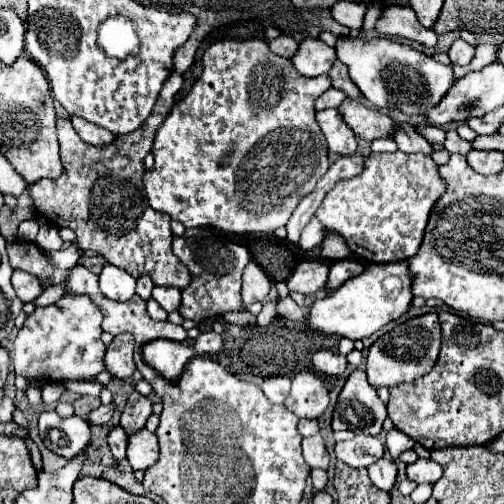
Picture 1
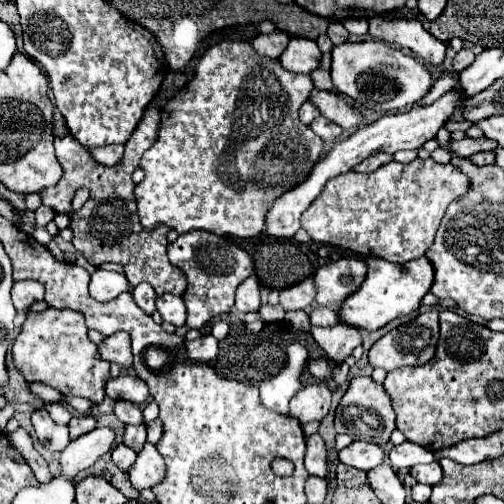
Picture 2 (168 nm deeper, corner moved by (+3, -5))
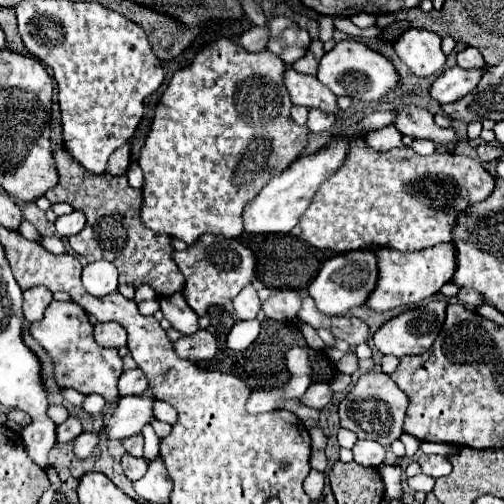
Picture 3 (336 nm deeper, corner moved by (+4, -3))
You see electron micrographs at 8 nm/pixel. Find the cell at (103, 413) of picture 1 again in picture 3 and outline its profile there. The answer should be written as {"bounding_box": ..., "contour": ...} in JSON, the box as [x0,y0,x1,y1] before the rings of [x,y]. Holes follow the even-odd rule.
{"bounding_box":[57,417,83,443],"contour":[[[69,417],[65,423],[59,425],[59,429],[57,429],[57,441],[59,443],[69,443],[75,437],[79,437],[81,433],[83,433],[81,421],[77,417]]]}

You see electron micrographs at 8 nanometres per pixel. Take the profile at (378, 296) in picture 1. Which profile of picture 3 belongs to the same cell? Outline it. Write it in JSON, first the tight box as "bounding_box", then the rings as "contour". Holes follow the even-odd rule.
{"bounding_box":[365,243,455,313],"contour":[[[441,243],[429,249],[413,251],[413,253],[401,253],[395,249],[377,249],[377,267],[379,277],[375,283],[375,289],[371,291],[365,305],[375,313],[387,313],[397,307],[413,307],[425,301],[427,297],[439,293],[443,283],[449,281],[453,269],[455,269],[455,257],[453,257],[453,243]]]}

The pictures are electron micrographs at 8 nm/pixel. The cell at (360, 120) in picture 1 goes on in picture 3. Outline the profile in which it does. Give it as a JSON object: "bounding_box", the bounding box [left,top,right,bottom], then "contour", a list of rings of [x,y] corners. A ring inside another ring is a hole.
{"bounding_box":[285,67,341,115],"contour":[[[289,67],[289,73],[285,73],[285,85],[289,89],[293,105],[321,109],[331,115],[341,113],[341,109],[337,107],[337,95],[329,91],[317,77],[295,73],[295,69]]]}

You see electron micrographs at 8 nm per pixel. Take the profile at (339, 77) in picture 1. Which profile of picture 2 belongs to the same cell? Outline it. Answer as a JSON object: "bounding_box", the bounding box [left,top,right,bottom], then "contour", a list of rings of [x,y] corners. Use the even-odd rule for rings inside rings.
{"bounding_box":[310,53,338,93],"contour":[[[324,53],[324,55],[322,55],[320,65],[310,73],[310,77],[312,77],[316,89],[324,89],[324,91],[338,93],[338,91],[334,89],[334,85],[332,85],[332,79],[330,79],[330,53]]]}

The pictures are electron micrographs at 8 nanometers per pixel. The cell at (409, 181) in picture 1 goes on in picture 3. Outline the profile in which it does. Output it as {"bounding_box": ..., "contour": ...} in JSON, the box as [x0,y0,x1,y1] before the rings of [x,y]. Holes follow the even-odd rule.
{"bounding_box":[299,139,495,253],"contour":[[[357,139],[351,145],[345,165],[329,181],[325,181],[325,185],[321,185],[309,209],[301,215],[299,238],[315,245],[317,249],[331,249],[335,253],[365,247],[389,247],[397,251],[419,251],[435,247],[449,241],[457,213],[467,205],[489,197],[493,185],[495,179],[483,169],[481,163],[471,157],[449,153],[433,153],[423,157],[413,153],[409,147],[377,153],[369,149],[365,141]]]}

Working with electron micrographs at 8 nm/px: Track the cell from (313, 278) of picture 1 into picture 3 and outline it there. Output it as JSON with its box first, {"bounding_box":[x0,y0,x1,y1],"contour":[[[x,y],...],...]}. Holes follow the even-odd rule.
{"bounding_box":[261,289,303,319],"contour":[[[275,289],[261,309],[271,319],[295,319],[301,309],[301,301],[303,293],[299,289]]]}

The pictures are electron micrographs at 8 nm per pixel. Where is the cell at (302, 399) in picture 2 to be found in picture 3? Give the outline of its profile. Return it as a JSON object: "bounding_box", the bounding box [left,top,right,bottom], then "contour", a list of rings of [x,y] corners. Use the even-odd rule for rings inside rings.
{"bounding_box":[299,383,333,411],"contour":[[[311,383],[311,387],[305,391],[305,395],[299,401],[301,401],[301,405],[305,405],[309,409],[321,411],[323,407],[327,407],[331,403],[331,397],[333,397],[333,391],[327,383]]]}

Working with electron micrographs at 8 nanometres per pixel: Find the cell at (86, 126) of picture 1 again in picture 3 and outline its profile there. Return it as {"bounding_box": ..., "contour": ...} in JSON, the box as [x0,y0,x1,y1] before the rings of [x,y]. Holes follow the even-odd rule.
{"bounding_box":[107,145,129,175],"contour":[[[129,145],[119,147],[107,161],[107,171],[115,175],[123,175],[129,167]]]}

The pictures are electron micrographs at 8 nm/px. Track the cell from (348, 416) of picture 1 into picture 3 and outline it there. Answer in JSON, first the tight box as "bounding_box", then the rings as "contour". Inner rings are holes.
{"bounding_box":[337,371,407,447],"contour":[[[369,371],[363,373],[353,385],[353,389],[341,399],[337,413],[343,429],[353,431],[359,439],[371,439],[387,447],[403,433],[401,425],[403,425],[405,409],[407,409],[407,397],[395,385],[395,381],[381,371]]]}

